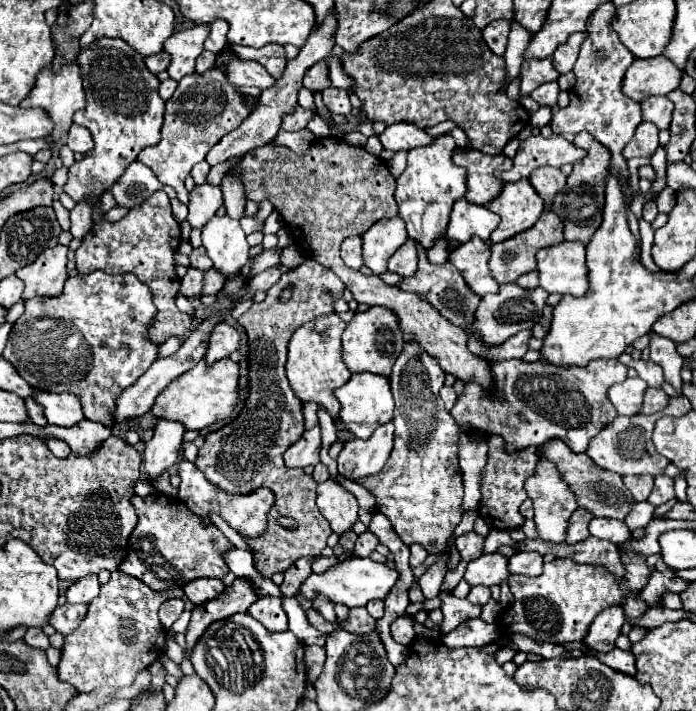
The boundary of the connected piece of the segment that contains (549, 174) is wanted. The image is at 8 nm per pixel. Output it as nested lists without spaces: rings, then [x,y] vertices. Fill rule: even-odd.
[[[539,167],[537,171],[533,171],[529,181],[545,203],[551,203],[555,195],[565,187],[565,175],[553,167]]]

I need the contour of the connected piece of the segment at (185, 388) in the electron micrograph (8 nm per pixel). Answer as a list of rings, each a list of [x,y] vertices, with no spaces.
[[[221,359],[211,367],[207,367],[205,361],[199,361],[191,371],[187,371],[183,377],[173,379],[173,383],[169,383],[165,391],[161,391],[157,403],[151,407],[151,413],[157,419],[179,421],[185,425],[185,429],[195,429],[195,431],[215,421],[229,419],[239,399],[237,377],[239,377],[239,367],[231,359]]]

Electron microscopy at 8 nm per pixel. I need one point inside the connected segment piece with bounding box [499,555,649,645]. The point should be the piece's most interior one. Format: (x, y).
(558, 606)

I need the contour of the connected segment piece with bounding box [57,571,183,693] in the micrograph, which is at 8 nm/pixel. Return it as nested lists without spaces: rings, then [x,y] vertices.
[[[121,571],[111,573],[111,579],[101,585],[101,595],[89,603],[89,611],[81,625],[65,637],[61,661],[57,665],[59,677],[71,683],[79,693],[103,685],[131,685],[137,673],[147,669],[165,651],[167,631],[163,629],[157,611],[171,597],[183,597],[183,589],[153,591],[135,577]]]

